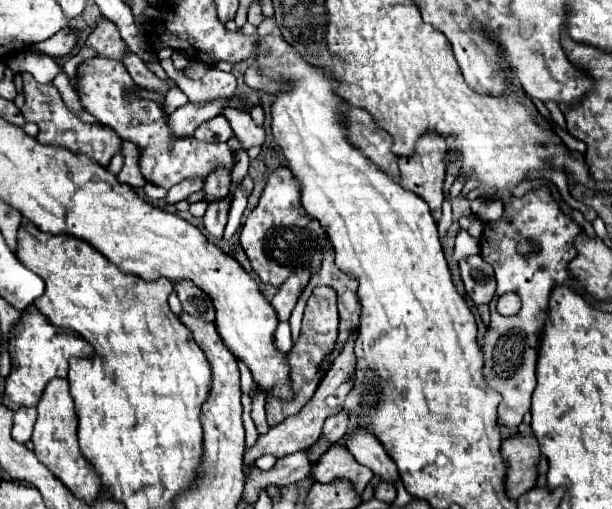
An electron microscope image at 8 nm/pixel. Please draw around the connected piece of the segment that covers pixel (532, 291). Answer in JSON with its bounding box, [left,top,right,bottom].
[480,187,580,431]

